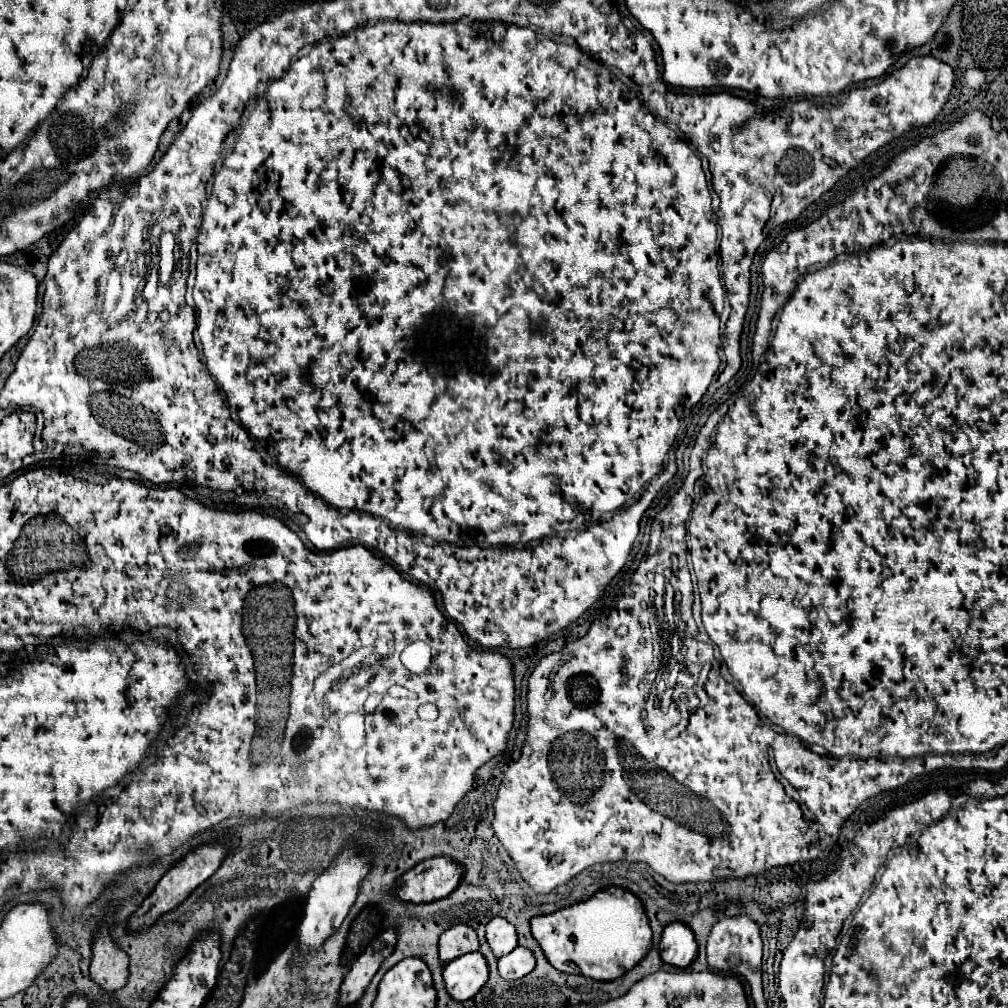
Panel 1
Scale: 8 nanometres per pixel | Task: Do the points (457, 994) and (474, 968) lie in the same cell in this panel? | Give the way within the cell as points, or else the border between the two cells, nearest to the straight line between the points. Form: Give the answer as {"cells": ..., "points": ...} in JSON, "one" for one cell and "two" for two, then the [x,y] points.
{"cells":"one","points":[[462,981]]}

